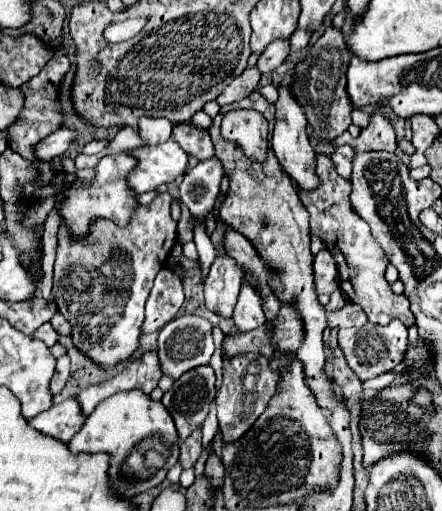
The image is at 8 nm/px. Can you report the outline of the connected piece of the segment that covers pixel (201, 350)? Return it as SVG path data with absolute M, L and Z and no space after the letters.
M179 316L179 318L171 320L171 324L163 326L163 330L159 332L159 346L157 346L163 374L179 378L181 374L185 374L191 368L209 364L213 350L215 350L211 328L213 328L213 324L199 316Z

